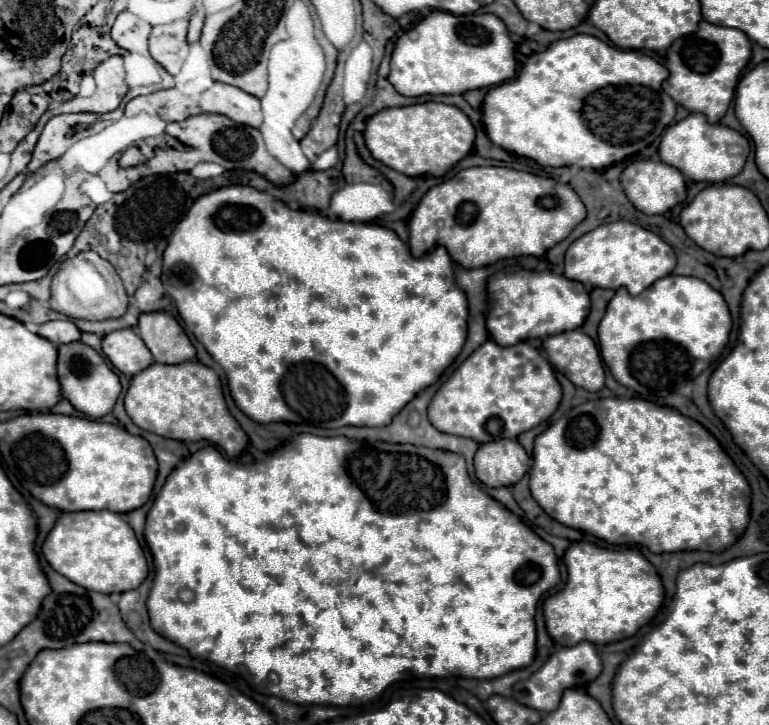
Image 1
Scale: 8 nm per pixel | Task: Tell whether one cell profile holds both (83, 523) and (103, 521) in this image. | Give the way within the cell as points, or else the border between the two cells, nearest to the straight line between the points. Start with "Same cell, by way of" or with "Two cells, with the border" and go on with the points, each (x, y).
Same cell, by way of (93, 518)

